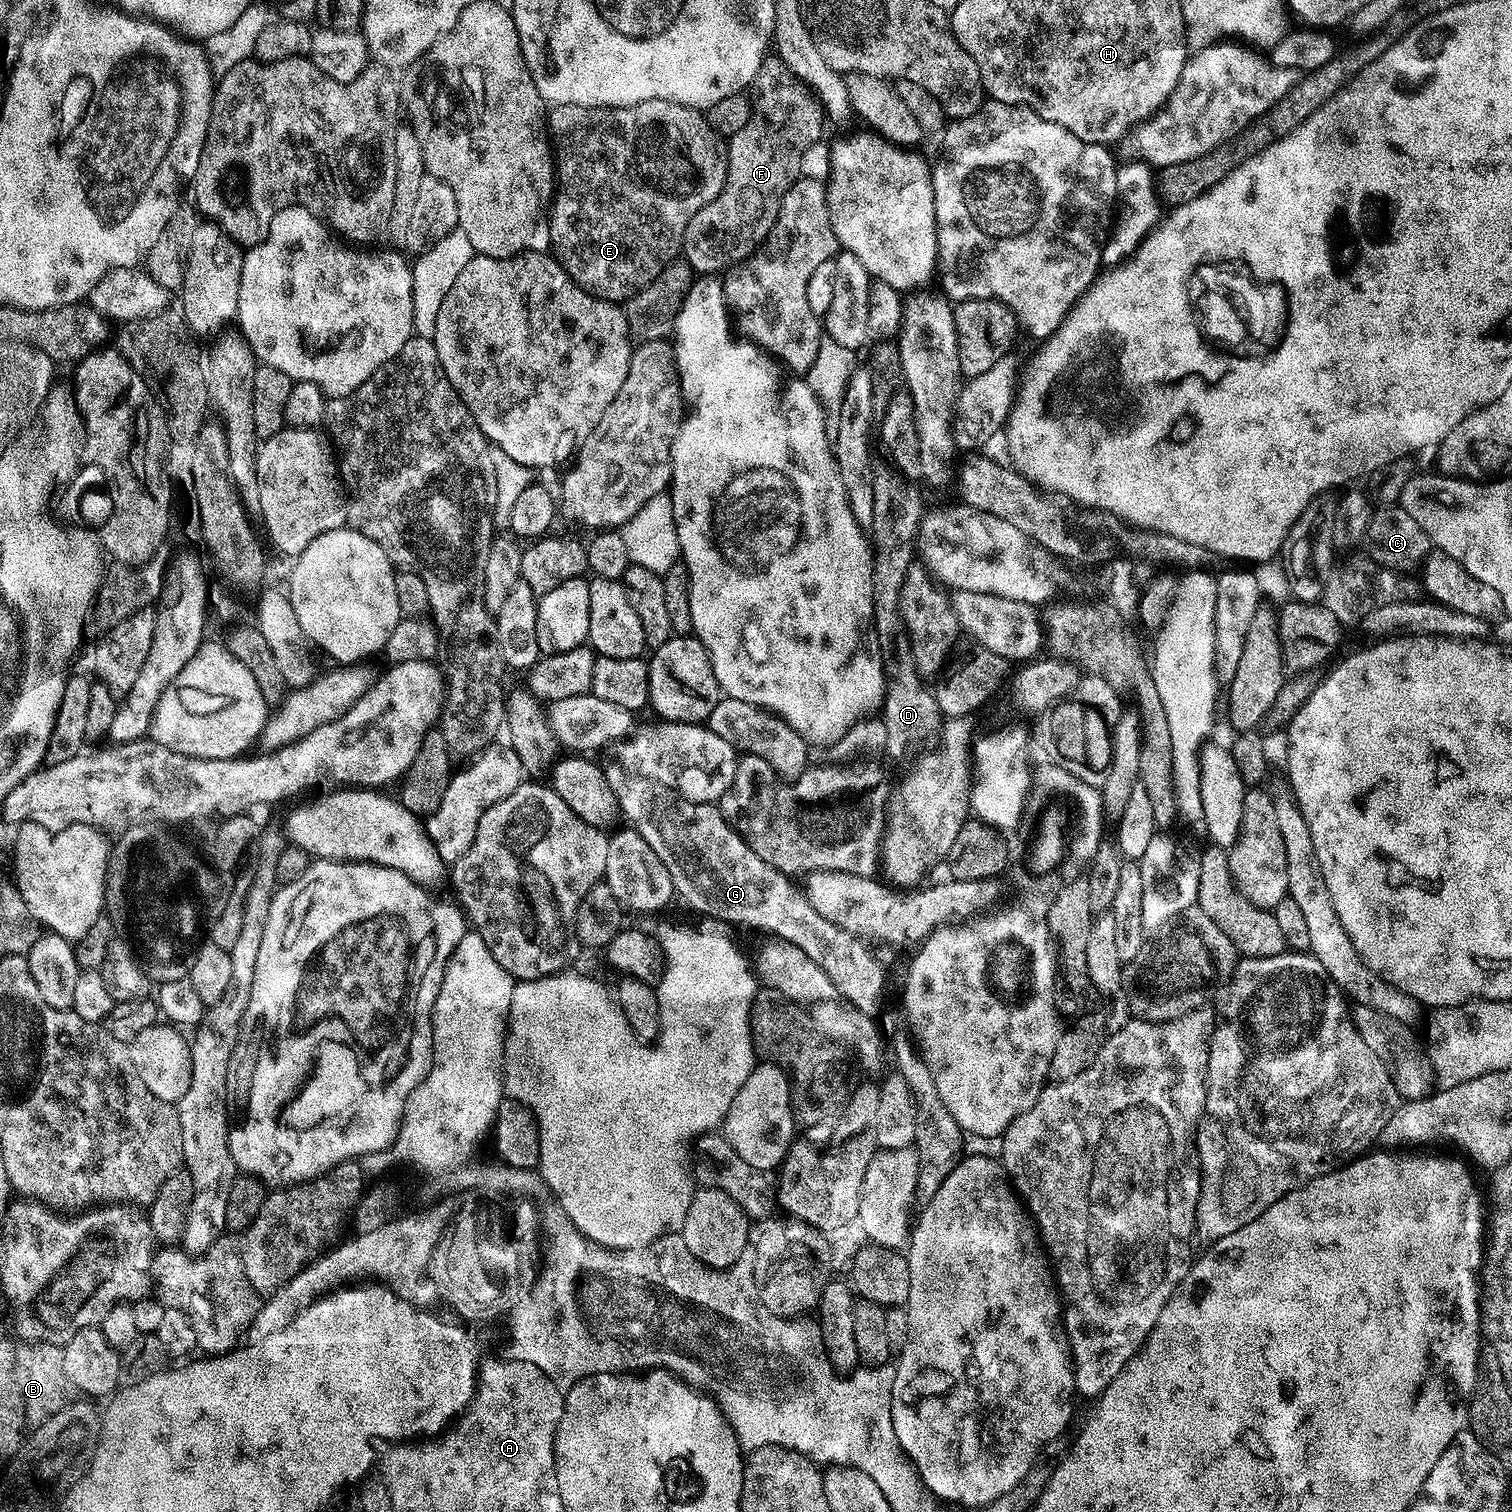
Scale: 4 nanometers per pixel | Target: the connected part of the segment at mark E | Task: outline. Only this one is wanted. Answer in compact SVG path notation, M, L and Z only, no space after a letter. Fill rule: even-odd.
M647 100L625 108L587 108L577 104L557 104L547 113L546 127L551 133L550 140L555 145L554 156L559 164L558 187L550 201L550 211L546 216L551 255L555 256L565 274L591 296L613 302L626 302L635 292L642 291L650 282L654 282L660 271L681 255L690 218L694 218L694 214L698 214L698 210L702 210L706 202L714 202L714 198L718 198L726 182L728 169L728 153L722 147L721 137L710 127L708 117L701 109L669 100Z

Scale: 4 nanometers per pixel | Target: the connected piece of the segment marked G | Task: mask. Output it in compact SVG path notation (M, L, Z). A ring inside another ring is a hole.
M605 767L603 776L614 790L614 798L618 798L623 819L636 829L642 838L646 838L646 846L662 858L662 866L670 870L672 887L675 895L680 896L696 912L709 916L712 920L725 920L728 924L741 924L744 928L753 928L756 932L765 932L768 938L784 940L789 946L802 950L810 962L814 962L834 982L834 986L845 1000L848 1000L865 1016L875 1017L880 1008L880 995L884 992L884 968L872 956L864 953L859 939L839 928L834 922L822 918L818 910L810 906L806 898L798 896L792 889L793 881L784 873L766 863L726 822L716 804L699 804L687 800L679 792L670 790L653 780L631 775L619 767Z

